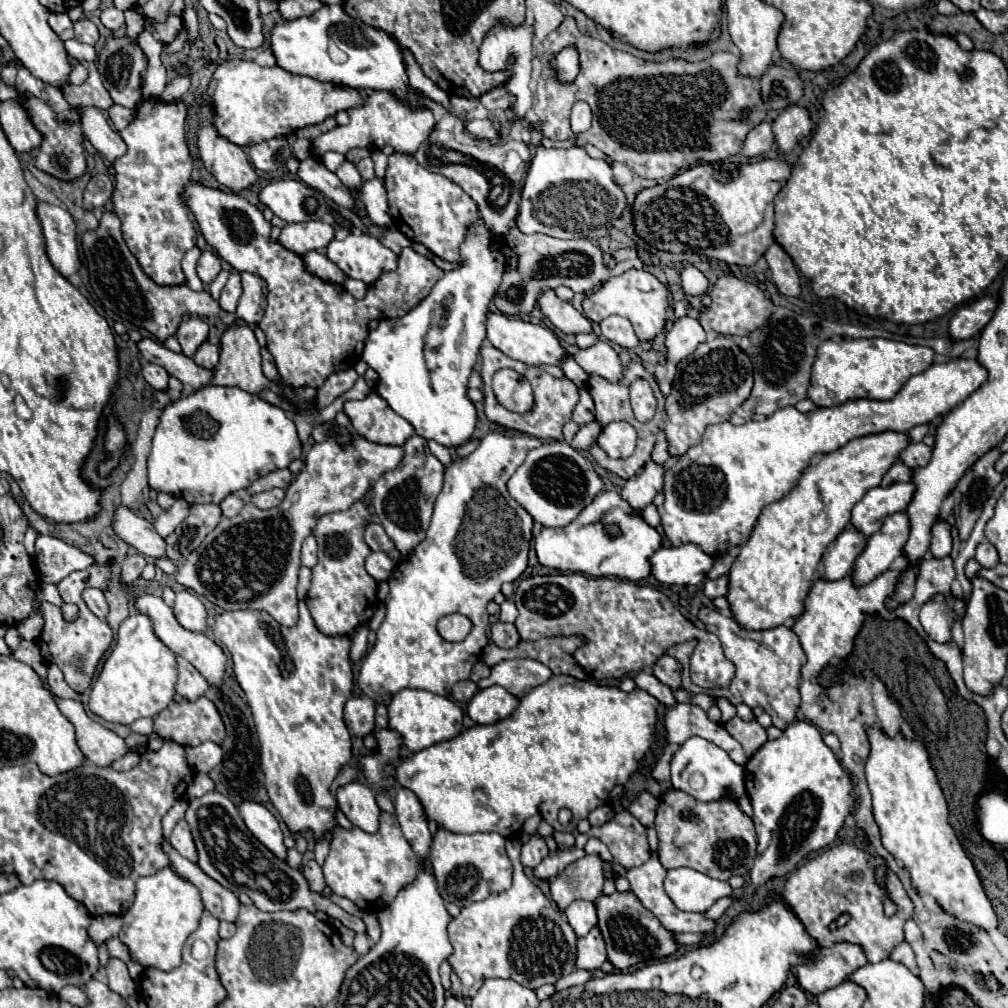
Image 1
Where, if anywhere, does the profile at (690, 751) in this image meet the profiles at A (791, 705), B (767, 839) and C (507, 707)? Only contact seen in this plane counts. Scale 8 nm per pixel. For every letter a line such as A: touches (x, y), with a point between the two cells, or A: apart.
A: apart
B: touches (744, 779)
C: apart

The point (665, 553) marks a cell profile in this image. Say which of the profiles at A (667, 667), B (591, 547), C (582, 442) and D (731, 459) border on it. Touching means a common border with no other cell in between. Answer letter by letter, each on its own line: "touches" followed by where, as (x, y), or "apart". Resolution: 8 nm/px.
A: apart
B: touches (651, 555)
C: apart
D: touches (696, 545)

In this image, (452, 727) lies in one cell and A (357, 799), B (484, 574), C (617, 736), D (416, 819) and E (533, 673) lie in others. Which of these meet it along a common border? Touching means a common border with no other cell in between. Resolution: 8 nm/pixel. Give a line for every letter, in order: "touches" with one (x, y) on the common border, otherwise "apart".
A: apart
B: touches (420, 689)
C: touches (439, 741)
D: apart
E: apart

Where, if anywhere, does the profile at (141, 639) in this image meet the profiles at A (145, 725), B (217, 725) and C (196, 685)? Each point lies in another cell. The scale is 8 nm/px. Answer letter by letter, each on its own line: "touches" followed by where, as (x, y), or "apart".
A: touches (141, 717)
B: touches (163, 709)
C: touches (177, 673)

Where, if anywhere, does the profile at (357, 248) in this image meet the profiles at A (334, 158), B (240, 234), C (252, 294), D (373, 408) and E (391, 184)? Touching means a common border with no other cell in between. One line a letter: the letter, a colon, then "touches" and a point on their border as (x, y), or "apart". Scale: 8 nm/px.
A: apart
B: touches (387, 271)
C: apart
D: apart
E: apart

